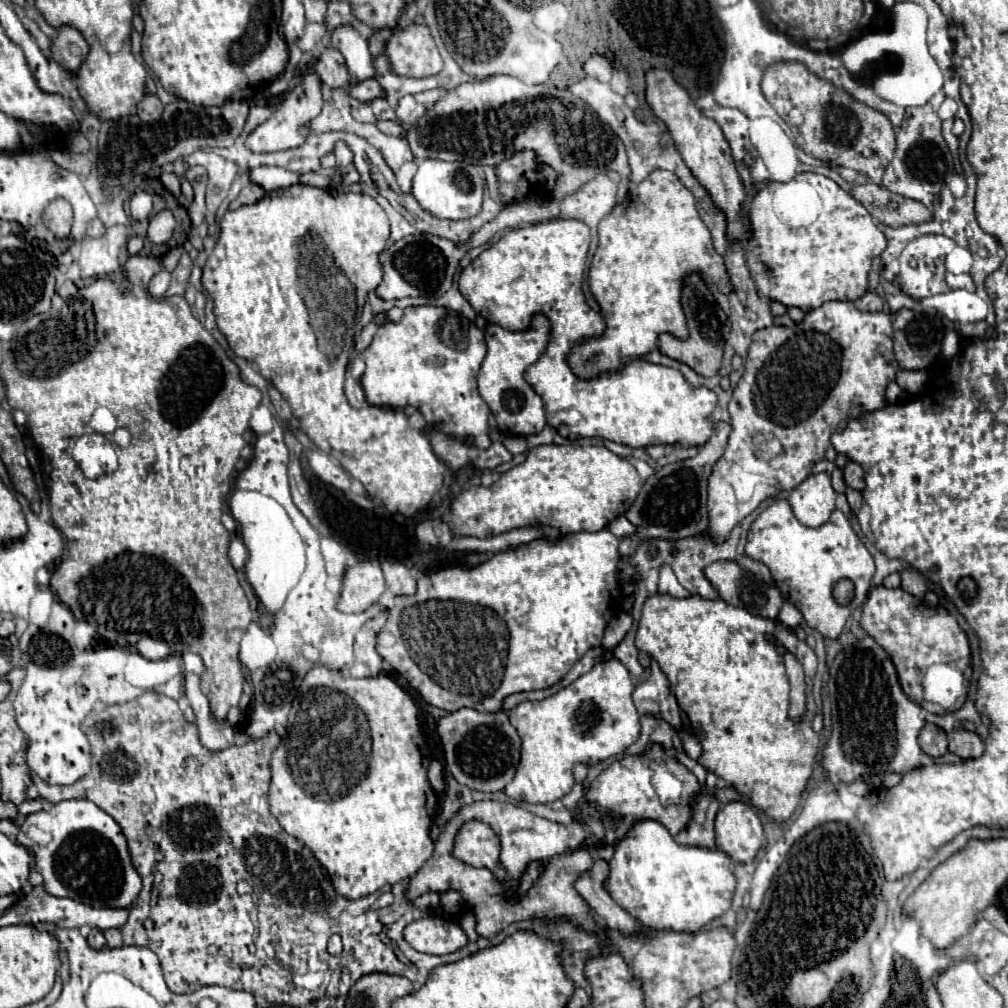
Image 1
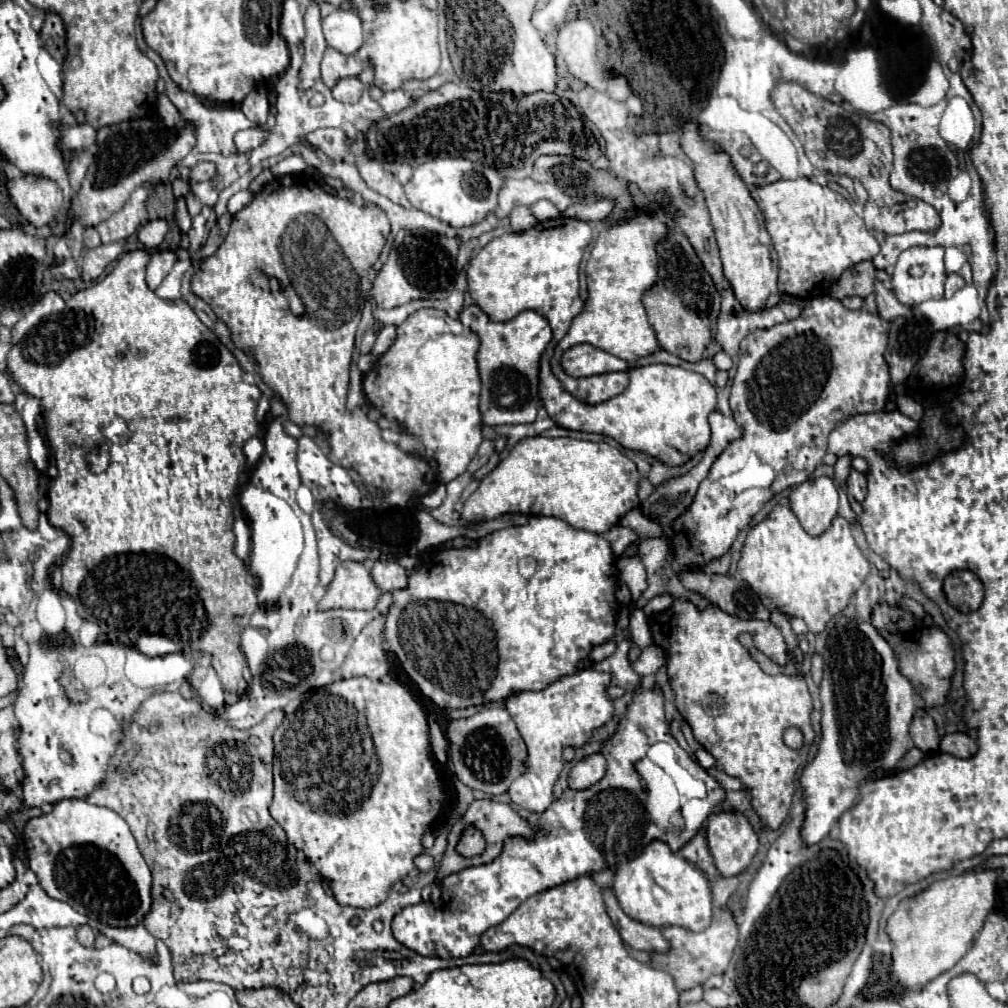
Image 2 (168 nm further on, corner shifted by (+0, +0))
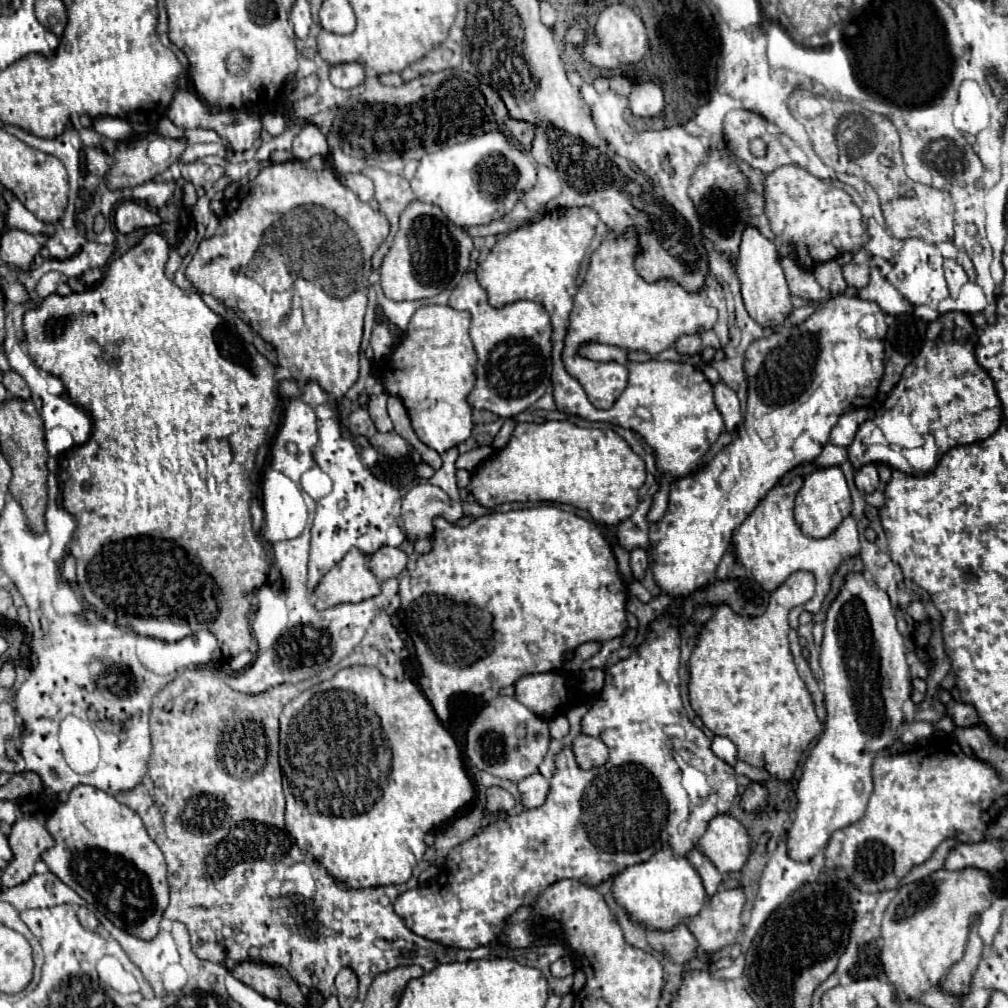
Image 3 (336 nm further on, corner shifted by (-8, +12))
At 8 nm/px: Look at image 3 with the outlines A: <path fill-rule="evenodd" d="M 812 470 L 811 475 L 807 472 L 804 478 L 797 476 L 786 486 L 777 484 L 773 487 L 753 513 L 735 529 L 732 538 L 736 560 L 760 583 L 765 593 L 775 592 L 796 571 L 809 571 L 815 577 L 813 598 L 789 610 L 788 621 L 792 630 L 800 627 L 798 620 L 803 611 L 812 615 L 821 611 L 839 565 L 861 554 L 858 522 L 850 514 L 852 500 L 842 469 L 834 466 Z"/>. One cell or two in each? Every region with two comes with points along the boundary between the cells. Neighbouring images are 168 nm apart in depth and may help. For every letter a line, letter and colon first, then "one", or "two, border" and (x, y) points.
A: two, border (804, 478), (793, 502), (794, 520), (804, 534), (817, 538), (826, 536), (849, 513)

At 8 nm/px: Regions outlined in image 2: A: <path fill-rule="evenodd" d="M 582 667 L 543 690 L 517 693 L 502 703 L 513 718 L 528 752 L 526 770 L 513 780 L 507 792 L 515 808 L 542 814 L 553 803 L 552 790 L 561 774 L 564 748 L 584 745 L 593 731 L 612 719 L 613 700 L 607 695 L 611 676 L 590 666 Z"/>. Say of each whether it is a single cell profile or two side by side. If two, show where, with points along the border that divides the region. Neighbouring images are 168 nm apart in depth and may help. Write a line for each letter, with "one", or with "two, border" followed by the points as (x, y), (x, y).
A: one

